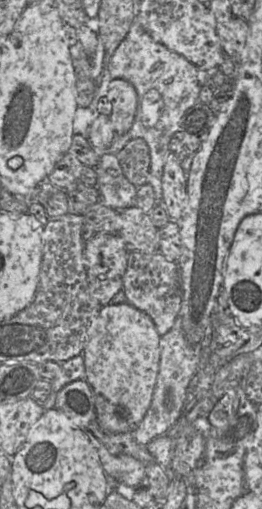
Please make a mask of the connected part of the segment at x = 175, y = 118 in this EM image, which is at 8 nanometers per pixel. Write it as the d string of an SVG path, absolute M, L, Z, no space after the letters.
M137 20L132 23L128 34L112 55L109 72L112 79L123 79L134 86L137 92L136 118L131 129L116 136L109 148L97 150L98 156L117 155L131 140L145 140L150 150L148 183L154 188L156 204L162 204L163 172L167 157L172 153L169 149L170 140L181 129L181 120L186 111L199 102L200 91L211 79L211 72L196 67L154 40Z

